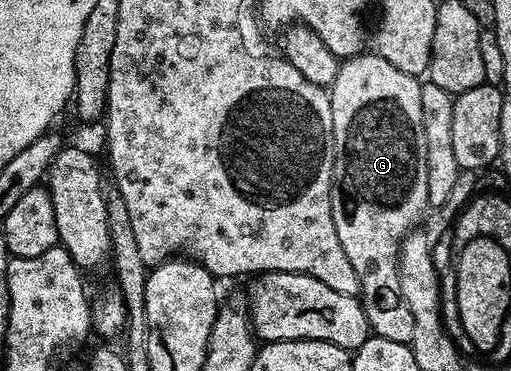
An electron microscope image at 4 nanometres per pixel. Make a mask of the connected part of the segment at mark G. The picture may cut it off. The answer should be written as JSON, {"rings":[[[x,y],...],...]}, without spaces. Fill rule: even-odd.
{"rings":[[[355,54],[351,58],[340,61],[339,71],[329,88],[331,95],[331,111],[333,112],[333,176],[331,177],[331,215],[333,216],[333,228],[337,228],[337,240],[341,240],[341,248],[345,248],[345,256],[349,256],[349,264],[353,264],[353,272],[359,277],[358,297],[363,303],[363,311],[371,325],[372,335],[385,340],[397,340],[410,344],[413,340],[413,312],[403,303],[403,297],[399,291],[397,280],[397,264],[399,263],[399,244],[407,231],[412,229],[420,221],[419,218],[426,210],[429,210],[427,197],[429,186],[427,184],[427,161],[425,160],[425,124],[421,112],[421,82],[414,74],[401,72],[401,68],[393,68],[389,60],[372,54]]]}

